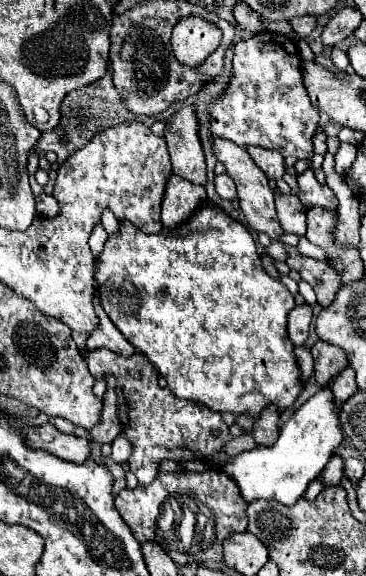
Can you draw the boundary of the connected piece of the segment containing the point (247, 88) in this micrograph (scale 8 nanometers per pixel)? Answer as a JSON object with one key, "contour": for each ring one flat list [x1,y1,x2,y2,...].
{"contour":[[260,32,246,40,240,40,234,48,232,76,220,98,210,102,210,132,216,136,226,136,240,146,262,146,278,150,284,156,286,166,294,166,300,158,312,158,314,154,314,132,318,128,318,108,312,106,308,92,302,82,302,58,294,40,274,32]]}

